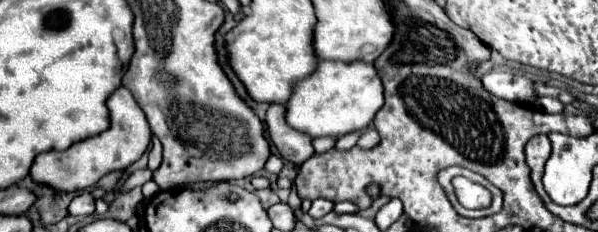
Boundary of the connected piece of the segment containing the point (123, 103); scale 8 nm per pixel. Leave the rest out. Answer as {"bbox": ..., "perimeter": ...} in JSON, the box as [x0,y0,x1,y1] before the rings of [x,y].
{"bbox":[31,85,151,193],"perimeter":[[[123,85],[109,95],[107,109],[109,109],[109,129],[105,129],[99,135],[77,141],[65,151],[47,151],[39,155],[31,167],[31,179],[39,185],[51,187],[53,191],[73,193],[95,185],[109,171],[121,171],[127,169],[131,163],[135,163],[151,143],[151,129],[143,111],[135,103],[131,91]]]}

